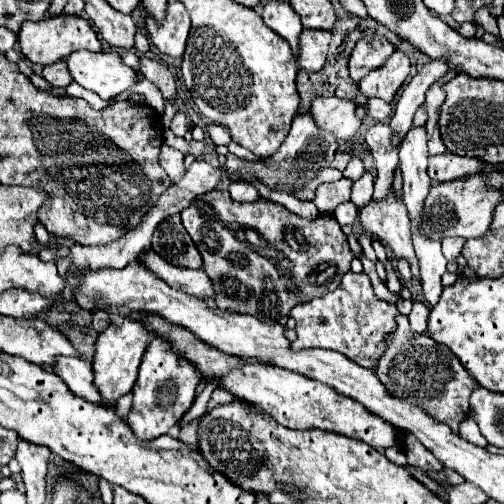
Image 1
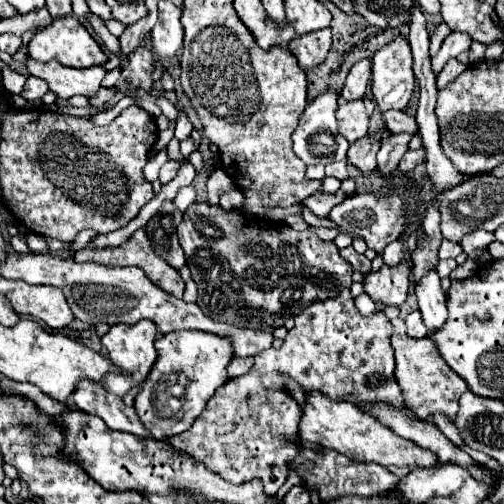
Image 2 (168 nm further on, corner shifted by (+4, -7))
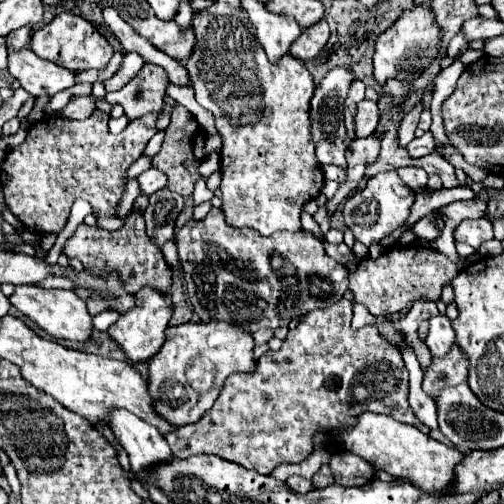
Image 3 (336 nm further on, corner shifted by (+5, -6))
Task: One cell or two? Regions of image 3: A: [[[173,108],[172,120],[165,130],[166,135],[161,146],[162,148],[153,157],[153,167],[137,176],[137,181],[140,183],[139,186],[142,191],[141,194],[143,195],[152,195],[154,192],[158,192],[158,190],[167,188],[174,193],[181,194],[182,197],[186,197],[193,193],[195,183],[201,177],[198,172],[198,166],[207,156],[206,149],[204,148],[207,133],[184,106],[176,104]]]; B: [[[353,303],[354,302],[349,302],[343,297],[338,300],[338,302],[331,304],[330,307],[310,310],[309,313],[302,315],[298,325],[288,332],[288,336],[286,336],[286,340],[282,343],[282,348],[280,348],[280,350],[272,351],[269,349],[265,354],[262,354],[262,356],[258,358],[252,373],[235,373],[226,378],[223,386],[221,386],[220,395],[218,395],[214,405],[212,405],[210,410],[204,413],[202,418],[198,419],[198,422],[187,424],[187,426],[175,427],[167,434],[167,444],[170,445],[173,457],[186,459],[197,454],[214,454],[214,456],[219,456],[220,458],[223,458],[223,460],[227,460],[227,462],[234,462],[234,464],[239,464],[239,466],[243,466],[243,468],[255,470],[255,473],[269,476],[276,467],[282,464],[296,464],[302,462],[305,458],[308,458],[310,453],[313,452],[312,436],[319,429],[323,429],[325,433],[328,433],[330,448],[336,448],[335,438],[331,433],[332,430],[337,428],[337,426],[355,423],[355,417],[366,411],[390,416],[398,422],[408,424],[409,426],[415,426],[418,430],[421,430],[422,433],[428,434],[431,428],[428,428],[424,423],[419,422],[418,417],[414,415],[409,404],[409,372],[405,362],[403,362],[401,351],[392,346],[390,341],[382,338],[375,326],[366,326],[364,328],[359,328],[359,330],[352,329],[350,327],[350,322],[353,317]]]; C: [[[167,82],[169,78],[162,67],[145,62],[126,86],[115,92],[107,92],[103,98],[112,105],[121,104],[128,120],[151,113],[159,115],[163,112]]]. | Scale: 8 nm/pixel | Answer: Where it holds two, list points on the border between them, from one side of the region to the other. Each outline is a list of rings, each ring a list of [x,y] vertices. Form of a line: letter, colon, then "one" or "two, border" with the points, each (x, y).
A: two, border (152, 167), (159, 169), (166, 176), (167, 187)
B: one
C: one

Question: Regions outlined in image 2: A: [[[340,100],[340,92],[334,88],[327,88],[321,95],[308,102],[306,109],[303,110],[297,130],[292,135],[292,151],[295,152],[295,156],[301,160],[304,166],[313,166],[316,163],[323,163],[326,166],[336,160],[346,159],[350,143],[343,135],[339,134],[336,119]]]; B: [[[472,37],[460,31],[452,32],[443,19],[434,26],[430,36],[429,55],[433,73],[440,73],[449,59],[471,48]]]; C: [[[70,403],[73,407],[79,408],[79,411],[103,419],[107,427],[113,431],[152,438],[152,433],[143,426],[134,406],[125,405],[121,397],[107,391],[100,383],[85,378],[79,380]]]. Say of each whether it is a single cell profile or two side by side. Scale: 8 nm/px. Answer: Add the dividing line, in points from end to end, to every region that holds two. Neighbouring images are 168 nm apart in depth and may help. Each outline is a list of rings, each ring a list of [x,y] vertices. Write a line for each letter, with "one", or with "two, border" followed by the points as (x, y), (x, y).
A: one
B: two, border (452, 32), (441, 43), (437, 53), (431, 58)
C: one

